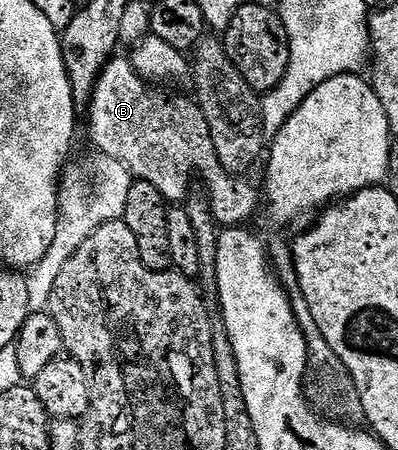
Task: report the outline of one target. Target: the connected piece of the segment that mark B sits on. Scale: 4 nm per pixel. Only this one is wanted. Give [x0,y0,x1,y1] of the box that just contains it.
[87,56,259,224]

